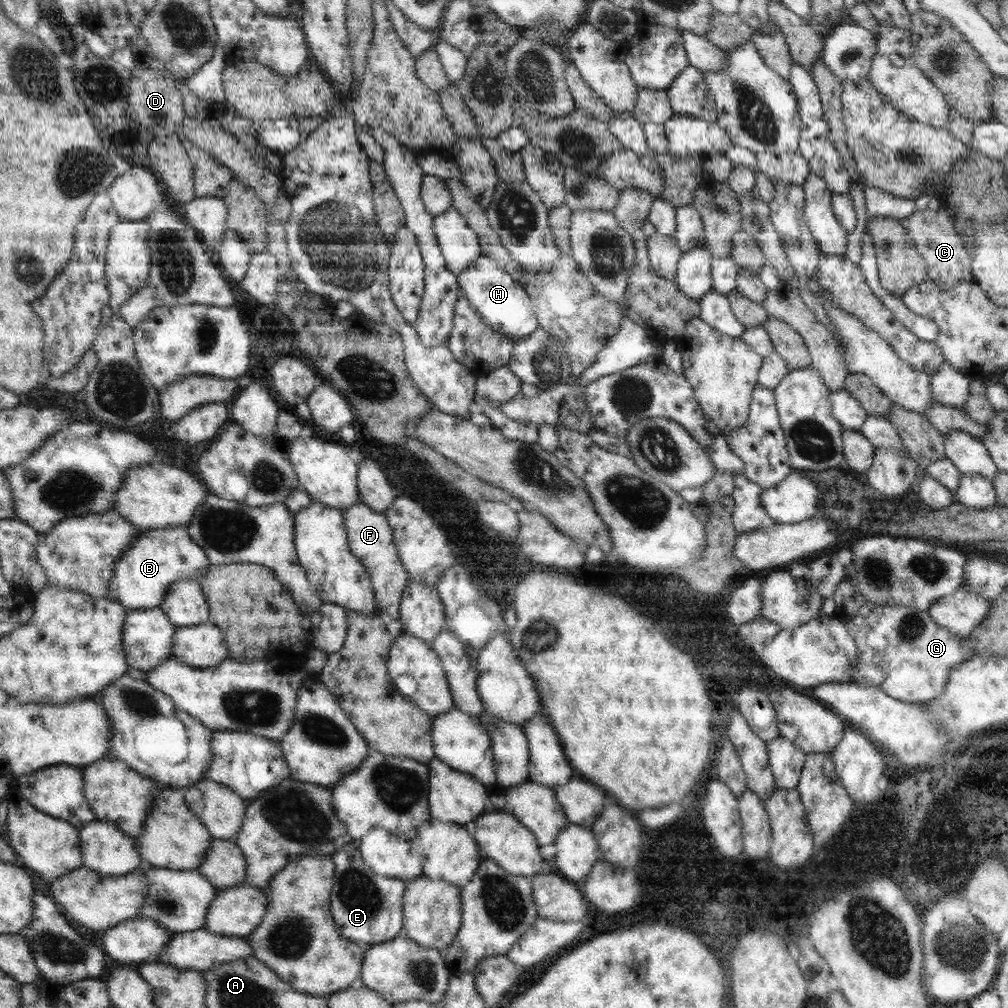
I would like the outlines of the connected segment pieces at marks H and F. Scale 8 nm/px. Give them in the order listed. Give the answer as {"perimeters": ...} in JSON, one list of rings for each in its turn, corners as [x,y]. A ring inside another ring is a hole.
{"perimeters":[[[[483,255],[478,257],[478,260],[470,264],[470,267],[457,275],[457,283],[476,314],[494,332],[517,340],[532,334],[539,327],[535,306],[523,286],[489,257]]],[[[361,501],[355,502],[350,508],[342,509],[342,516],[349,549],[365,566],[369,574],[378,612],[387,620],[399,620],[401,596],[410,580],[398,556],[398,549],[393,541],[392,527],[382,513],[376,512]]]]}

